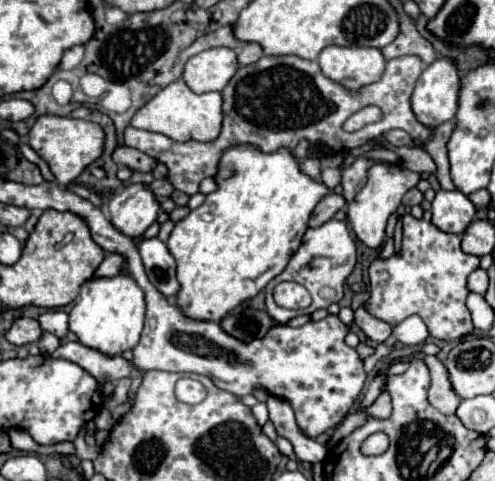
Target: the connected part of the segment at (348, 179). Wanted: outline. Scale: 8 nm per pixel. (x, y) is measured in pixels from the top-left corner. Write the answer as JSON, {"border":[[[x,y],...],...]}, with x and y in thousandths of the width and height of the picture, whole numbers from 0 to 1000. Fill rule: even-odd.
{"border":[[[721,328],[705,349],[693,353],[689,391],[693,391],[693,407],[697,407],[701,420],[709,420],[717,412],[717,403],[737,387],[737,378],[741,378],[741,353],[754,341],[758,341],[758,333]]]}

